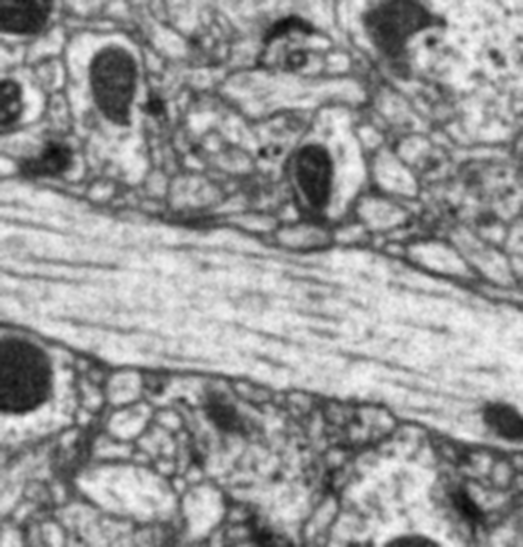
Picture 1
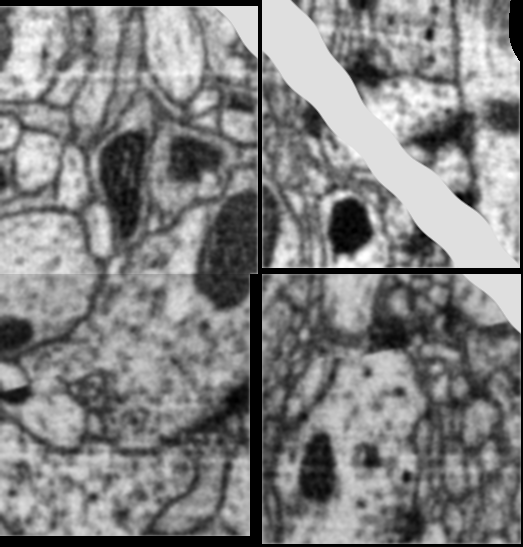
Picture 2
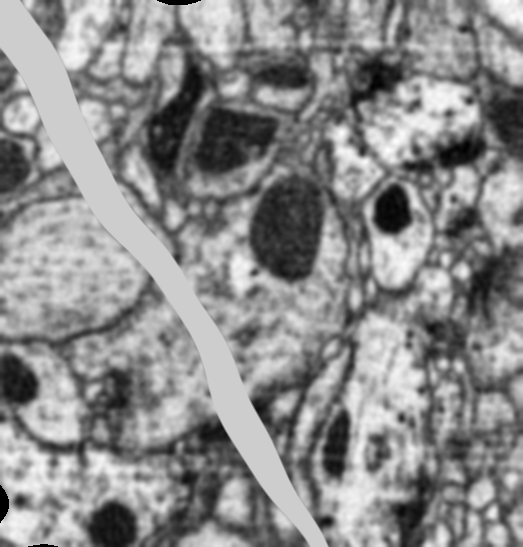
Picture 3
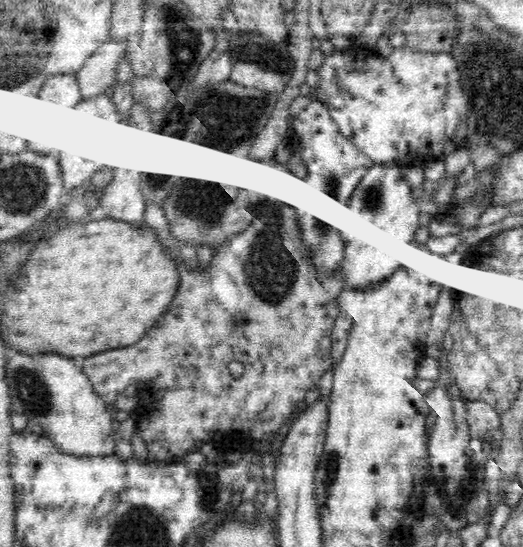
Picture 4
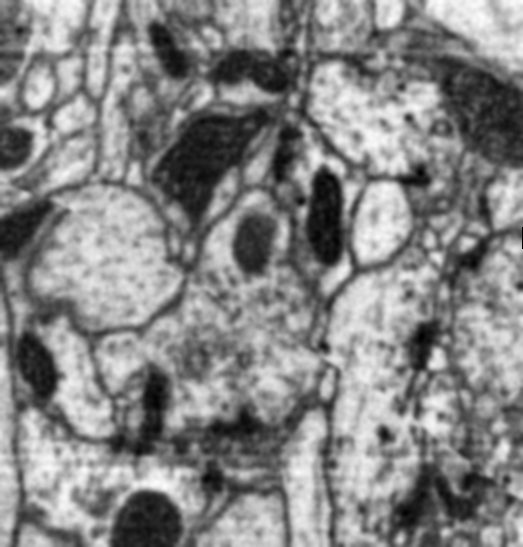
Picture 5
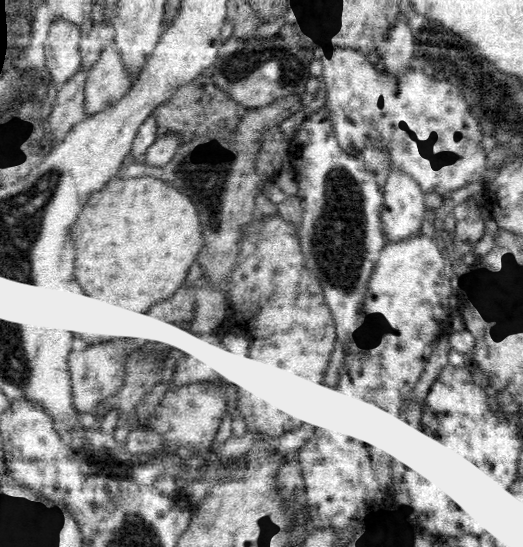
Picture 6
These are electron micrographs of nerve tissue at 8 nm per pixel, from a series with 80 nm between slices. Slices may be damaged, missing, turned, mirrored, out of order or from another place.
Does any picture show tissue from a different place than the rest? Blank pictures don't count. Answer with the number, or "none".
1

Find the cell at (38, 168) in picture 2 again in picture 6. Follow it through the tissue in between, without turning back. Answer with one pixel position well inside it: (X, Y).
(108, 82)

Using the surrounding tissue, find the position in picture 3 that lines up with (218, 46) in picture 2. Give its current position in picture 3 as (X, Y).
(264, 17)

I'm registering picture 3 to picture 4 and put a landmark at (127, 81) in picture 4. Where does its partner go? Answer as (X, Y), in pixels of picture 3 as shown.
(123, 83)

